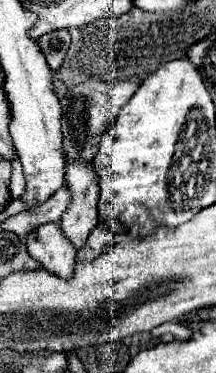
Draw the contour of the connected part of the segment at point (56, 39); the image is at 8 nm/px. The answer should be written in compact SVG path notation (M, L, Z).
M59 29L59 31L53 31L53 33L47 33L39 39L39 45L41 45L41 51L45 53L47 57L47 65L57 71L67 55L67 49L71 45L71 37L65 29Z

